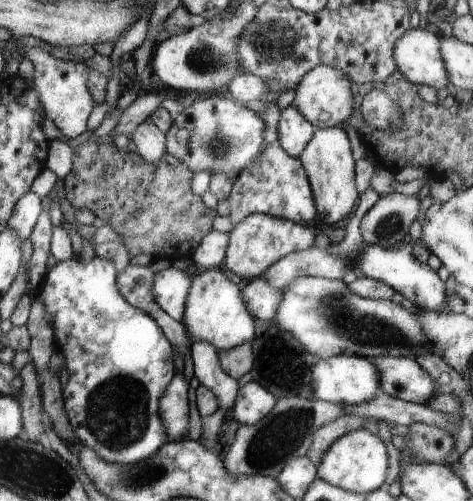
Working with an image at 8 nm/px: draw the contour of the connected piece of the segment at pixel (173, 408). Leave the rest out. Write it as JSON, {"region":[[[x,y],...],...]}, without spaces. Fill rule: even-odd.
{"region":[[[176,373],[171,379],[166,393],[160,399],[160,417],[166,425],[167,434],[170,441],[176,440],[176,437],[185,437],[190,429],[188,421],[188,384],[182,373]]]}

